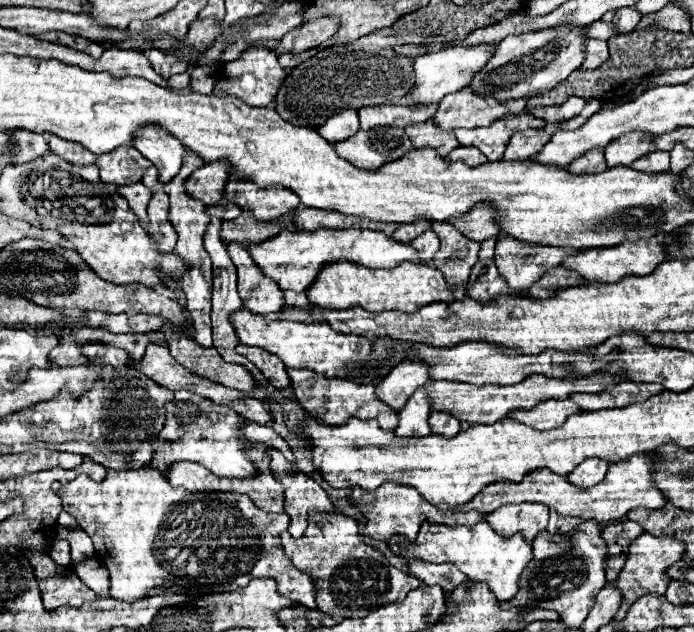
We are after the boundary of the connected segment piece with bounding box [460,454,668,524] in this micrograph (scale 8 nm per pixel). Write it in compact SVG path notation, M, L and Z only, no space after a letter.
M646 454L646 456L632 456L626 462L620 464L610 464L606 478L596 484L596 488L576 488L572 482L568 482L564 476L550 474L548 470L542 470L542 480L544 476L550 476L546 482L494 482L488 484L476 498L472 498L468 504L460 506L460 510L478 510L484 514L494 512L496 508L504 504L518 504L518 502L542 502L550 510L554 508L562 516L578 516L582 520L594 518L596 522L616 522L622 520L632 508L664 508L666 498L652 480L652 464L656 462L656 454Z

